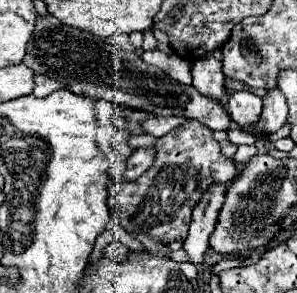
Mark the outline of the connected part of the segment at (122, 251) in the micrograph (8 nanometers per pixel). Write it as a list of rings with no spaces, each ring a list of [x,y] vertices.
[[[113,241],[105,249],[105,257],[113,259],[113,261],[127,261],[127,255],[129,255],[129,249],[121,241]]]

